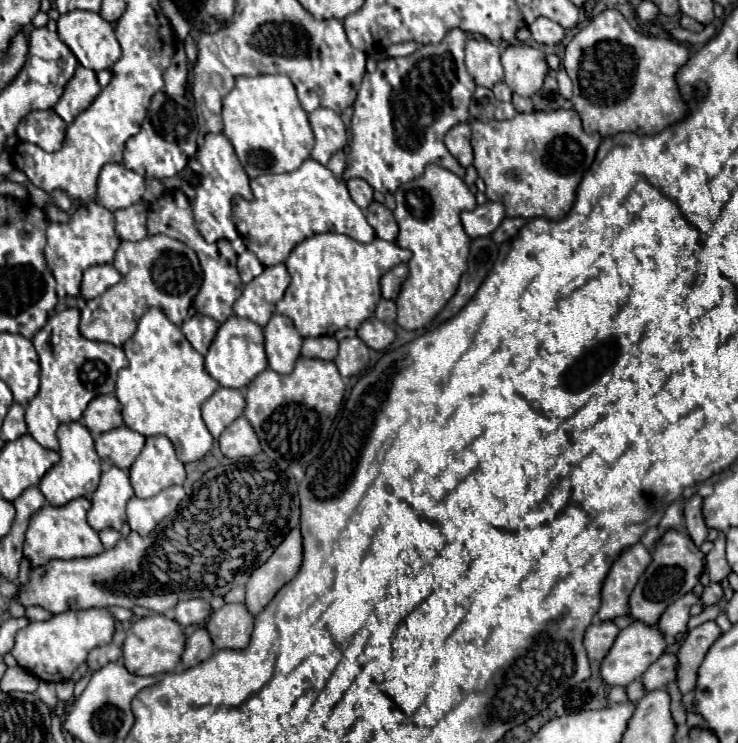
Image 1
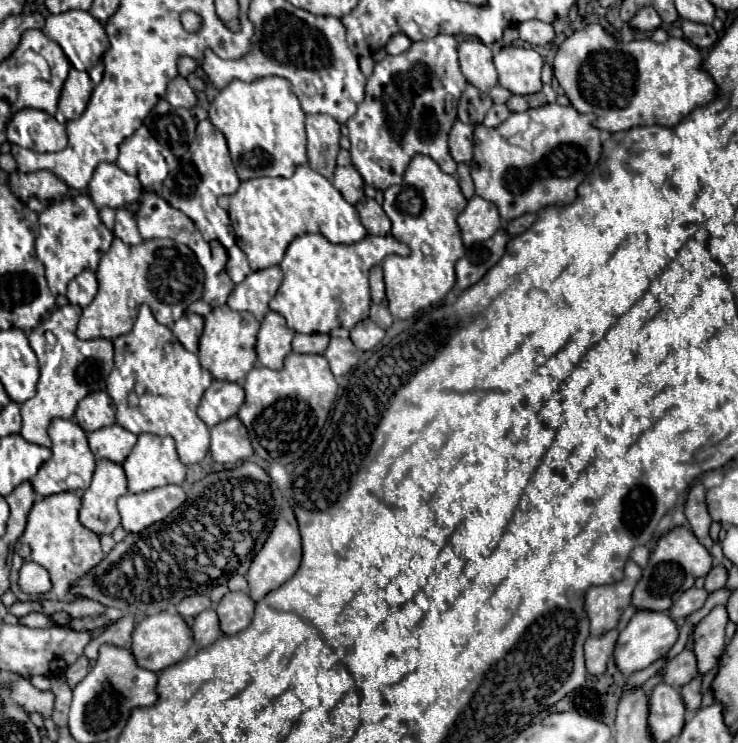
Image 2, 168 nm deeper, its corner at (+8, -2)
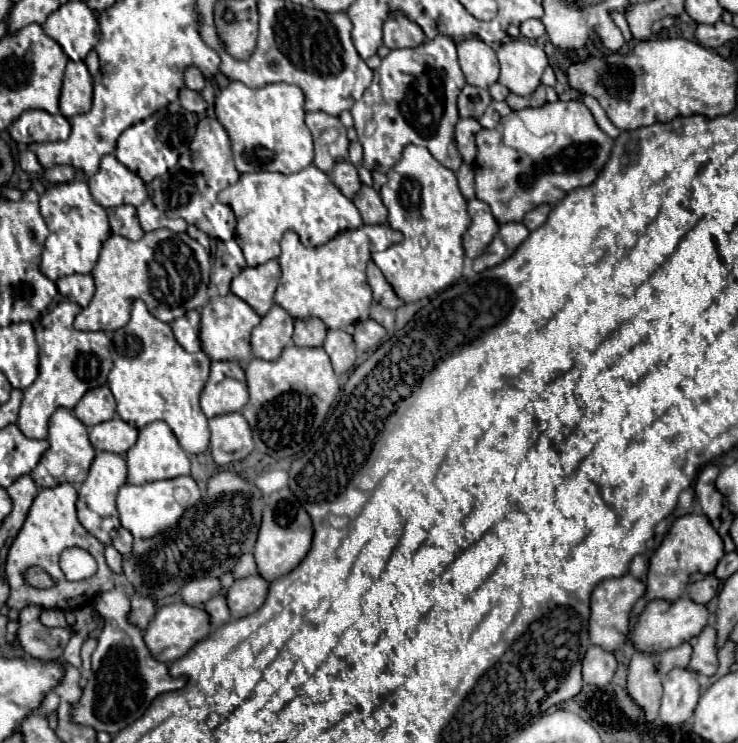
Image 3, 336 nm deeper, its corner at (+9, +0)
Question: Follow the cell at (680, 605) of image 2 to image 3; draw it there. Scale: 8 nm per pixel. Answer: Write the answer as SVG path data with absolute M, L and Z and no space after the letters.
M707 575L703 581L689 585L689 599L699 605L707 605L717 595L717 589L719 589L719 581L713 575Z

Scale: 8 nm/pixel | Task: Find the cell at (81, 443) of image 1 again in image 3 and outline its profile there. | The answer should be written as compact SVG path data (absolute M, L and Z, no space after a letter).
M57 409L49 421L49 449L43 453L39 465L31 471L31 479L37 487L55 487L61 483L83 483L87 479L95 449L89 443L87 427L69 409Z

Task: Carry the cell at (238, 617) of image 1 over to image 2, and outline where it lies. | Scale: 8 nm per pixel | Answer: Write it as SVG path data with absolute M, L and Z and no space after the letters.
M230 591L222 597L222 601L216 607L216 613L220 615L220 627L222 633L234 635L248 627L248 623L254 617L254 601L244 591Z

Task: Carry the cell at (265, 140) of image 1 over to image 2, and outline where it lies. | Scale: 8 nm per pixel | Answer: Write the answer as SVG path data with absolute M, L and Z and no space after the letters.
M262 77L252 83L244 83L238 79L232 81L222 91L218 91L214 101L210 103L208 115L210 115L210 121L214 123L214 127L218 127L228 141L228 149L230 149L230 155L232 155L232 161L234 161L234 167L236 167L240 181L264 177L264 175L292 177L296 167L308 163L304 111L298 103L298 97L294 95L290 83L282 77Z

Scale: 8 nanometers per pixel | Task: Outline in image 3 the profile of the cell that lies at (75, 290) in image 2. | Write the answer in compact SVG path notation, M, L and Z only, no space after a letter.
M67 275L57 281L57 289L69 301L87 307L95 293L95 283L91 275Z

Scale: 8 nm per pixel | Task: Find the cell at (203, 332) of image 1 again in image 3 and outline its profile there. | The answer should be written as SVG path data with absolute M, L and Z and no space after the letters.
M187 311L183 317L175 319L171 323L171 329L175 333L175 339L179 341L179 345L189 351L201 351L201 343L199 343L199 311Z

